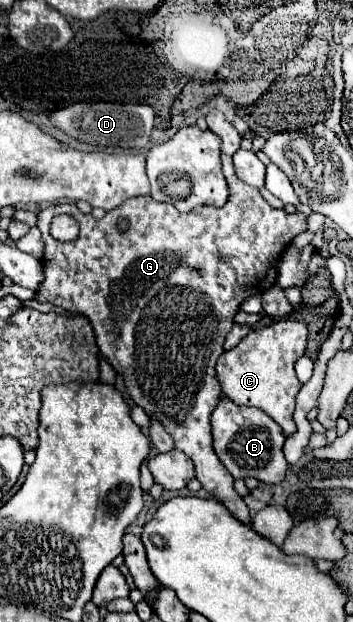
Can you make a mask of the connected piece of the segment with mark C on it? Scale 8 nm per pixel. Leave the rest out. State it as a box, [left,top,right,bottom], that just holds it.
[217,321,307,437]

